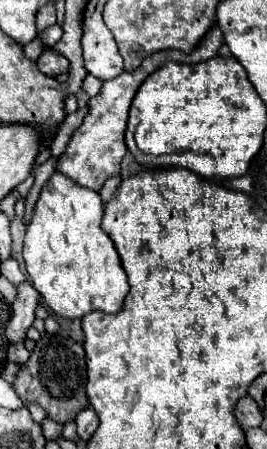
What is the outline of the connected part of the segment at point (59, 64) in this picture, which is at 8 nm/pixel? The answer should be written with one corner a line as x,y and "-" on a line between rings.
44,48
44,52
38,56
36,64
38,64
40,72
46,76
58,76
58,74
66,72
70,66
70,62
54,48

